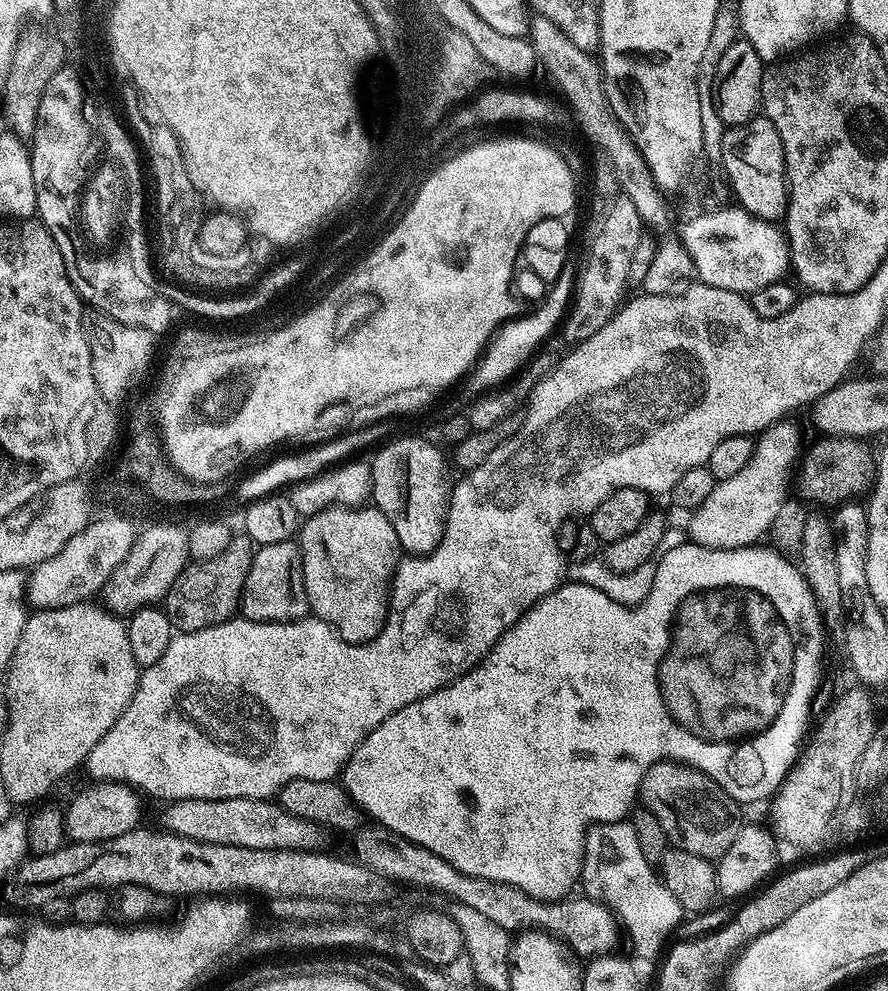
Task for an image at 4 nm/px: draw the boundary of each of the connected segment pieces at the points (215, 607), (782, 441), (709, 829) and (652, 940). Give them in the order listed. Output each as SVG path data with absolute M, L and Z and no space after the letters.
M236 534L218 558L190 562L182 569L162 601L164 613L177 633L206 630L233 619L240 612L240 599L244 597L253 551L254 545L248 535Z
M785 418L783 420L779 420L776 424L771 424L770 427L764 429L763 432L759 433L755 437L754 443L752 445L752 452L748 455L748 461L743 464L737 472L734 474L730 474L730 478L726 478L725 480L716 481L716 485L714 486L714 490L710 490L710 494L707 495L706 500L702 502L700 506L697 508L691 509L690 515L692 516L688 520L688 526L686 525L686 536L689 541L693 544L701 544L702 546L706 546L707 548L751 548L753 546L759 545L761 543L760 540L764 535L767 534L768 531L772 528L772 523L775 522L776 519L780 516L780 511L784 508L784 499L788 496L788 483L793 483L794 473L797 471L798 465L802 459L802 444L800 448L800 428L798 425L792 421L792 418Z
M665 758L650 766L640 780L638 800L645 810L656 817L671 847L690 850L690 854L698 854L713 862L730 850L742 826L742 808L738 801L730 798L718 782L678 760Z
M627 819L589 827L584 836L584 865L580 871L580 884L583 895L589 900L598 900L612 909L627 939L628 936L632 939L633 950L642 959L652 960L665 951L669 943L668 935L680 924L682 909L674 894L670 894L663 880L648 864L638 846L635 827Z

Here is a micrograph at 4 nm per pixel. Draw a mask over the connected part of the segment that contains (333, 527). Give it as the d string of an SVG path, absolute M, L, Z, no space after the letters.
M337 506L327 508L325 512L314 514L303 521L302 527L298 532L298 543L300 545L300 557L302 558L302 582L306 586L309 613L315 619L326 622L332 627L339 639L351 644L369 644L384 628L384 623L388 617L388 597L390 595L392 575L396 573L396 567L400 565L402 559L402 549L398 542L398 534L394 534L394 526L388 521L386 514L382 514L375 506L361 506L358 508Z

